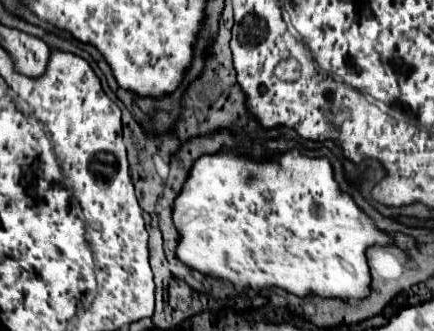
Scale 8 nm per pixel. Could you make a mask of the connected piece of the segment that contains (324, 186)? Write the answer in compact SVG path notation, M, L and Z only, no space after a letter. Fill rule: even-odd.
M221 151L217 155L203 155L199 157L199 161L195 161L193 169L191 169L191 177L187 177L187 189L183 189L183 193L179 195L179 201L175 201L175 225L179 225L179 233L183 233L183 241L179 241L179 257L185 265L191 265L191 269L207 273L207 275L215 275L221 279L231 281L235 287L241 289L265 289L265 287L281 287L293 295L307 295L307 293L317 293L323 297L341 297L341 299L363 299L367 297L367 293L371 293L369 289L369 265L367 265L367 257L365 257L365 249L371 245L383 245L383 243L397 243L401 249L413 249L415 241L411 237L405 237L401 233L393 233L387 235L383 231L379 231L373 221L368 217L354 202L352 197L347 193L341 193L335 179L333 179L333 169L329 165L327 159L309 159L309 157L301 157L299 151L291 151L285 153L281 157L275 157L273 161L251 161L245 157L237 157L231 151Z

